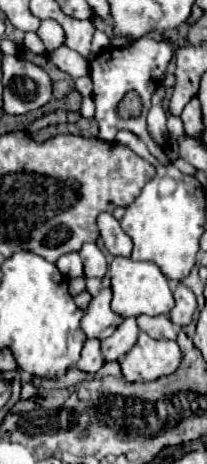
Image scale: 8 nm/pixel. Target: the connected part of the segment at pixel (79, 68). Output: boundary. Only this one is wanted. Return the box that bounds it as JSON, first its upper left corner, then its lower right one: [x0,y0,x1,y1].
[49,46,89,78]

